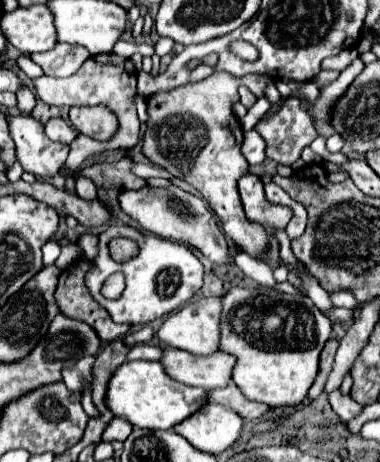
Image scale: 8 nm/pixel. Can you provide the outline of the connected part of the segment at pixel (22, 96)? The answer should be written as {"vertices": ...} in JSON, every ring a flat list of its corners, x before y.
{"vertices":[[21,86,19,90,17,90,17,108,21,110,21,112,31,112,33,110,33,106,35,106,35,94,27,88,27,86]]}

